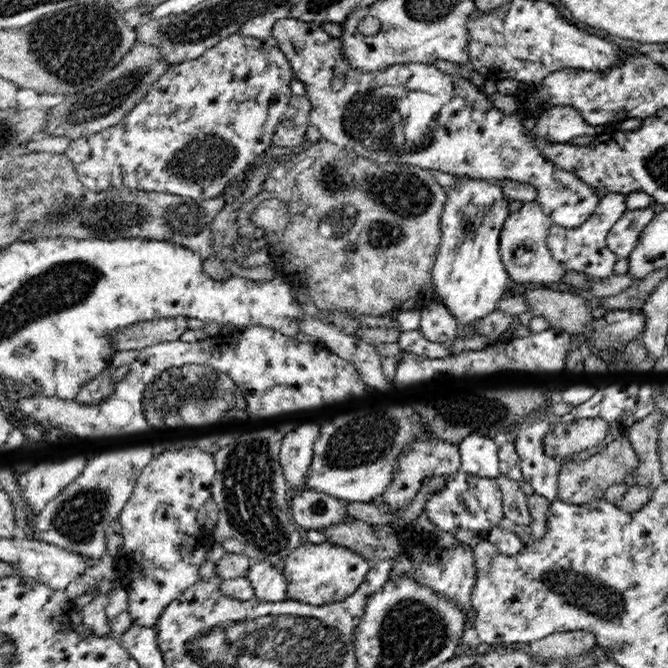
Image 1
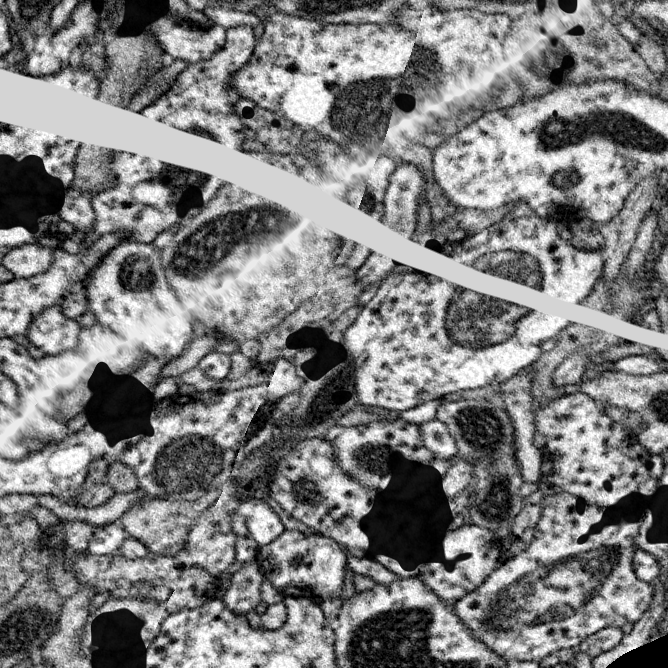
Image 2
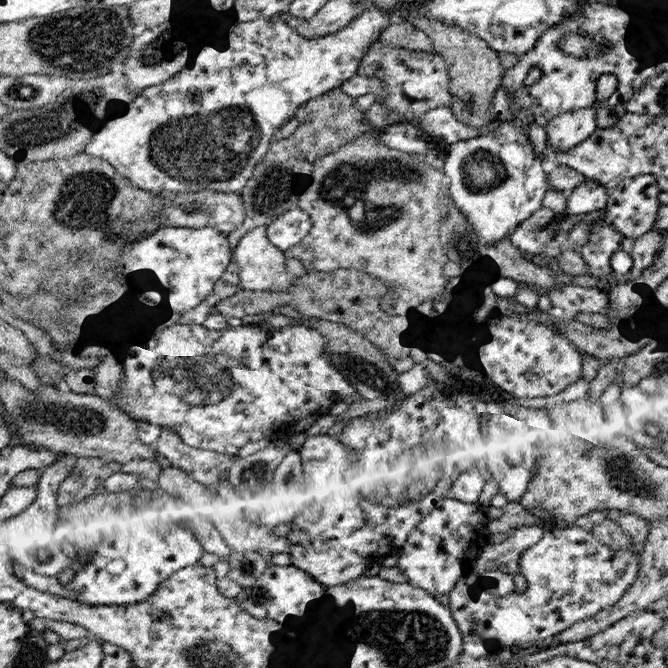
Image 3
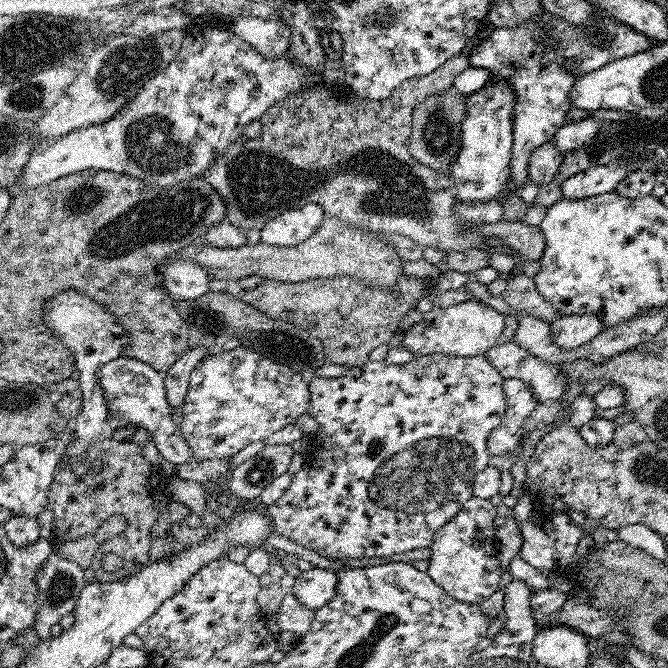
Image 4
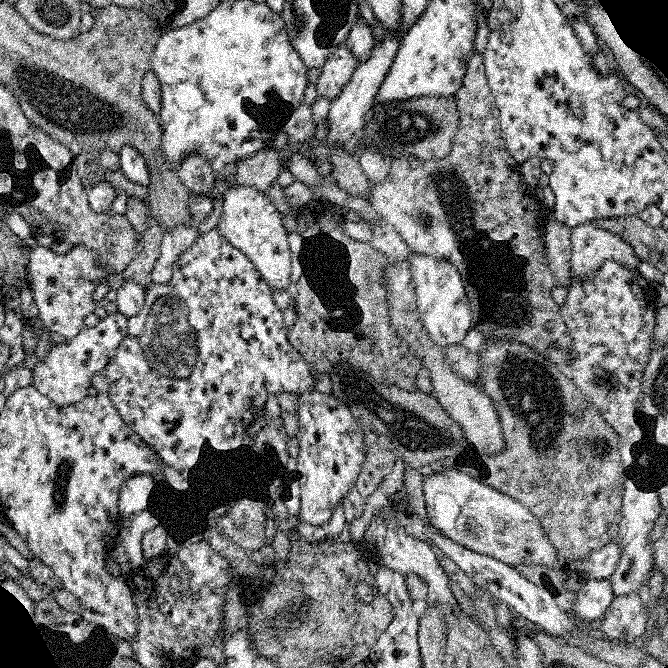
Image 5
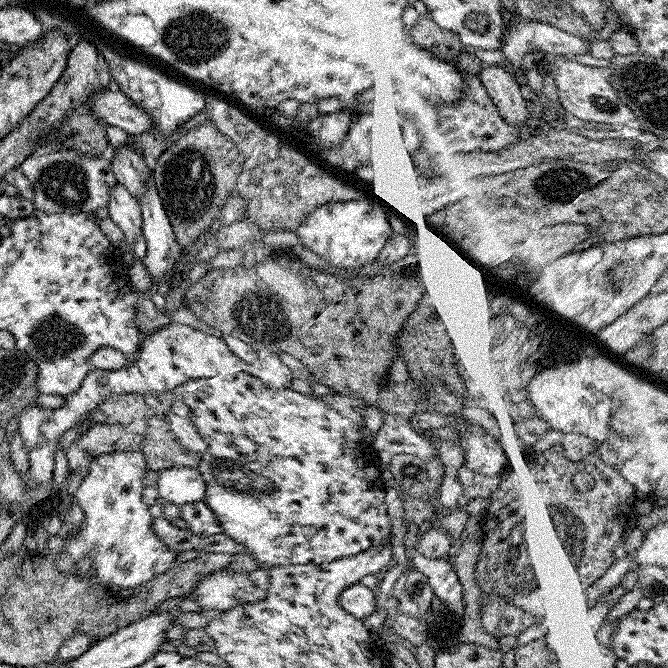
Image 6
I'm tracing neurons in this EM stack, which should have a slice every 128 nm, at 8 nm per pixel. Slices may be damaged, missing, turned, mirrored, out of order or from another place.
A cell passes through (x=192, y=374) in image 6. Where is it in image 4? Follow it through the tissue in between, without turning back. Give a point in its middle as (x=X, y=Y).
(x=469, y=329)

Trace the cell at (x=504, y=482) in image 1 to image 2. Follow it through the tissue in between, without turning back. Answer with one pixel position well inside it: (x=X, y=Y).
(x=243, y=596)

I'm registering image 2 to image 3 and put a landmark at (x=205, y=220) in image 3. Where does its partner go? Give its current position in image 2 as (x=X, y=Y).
(x=439, y=131)

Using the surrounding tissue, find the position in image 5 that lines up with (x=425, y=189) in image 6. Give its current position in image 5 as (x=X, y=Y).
(x=531, y=308)

